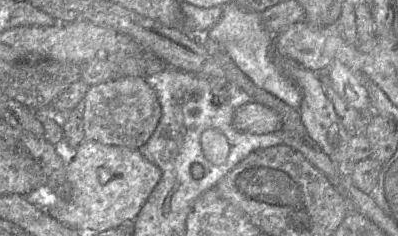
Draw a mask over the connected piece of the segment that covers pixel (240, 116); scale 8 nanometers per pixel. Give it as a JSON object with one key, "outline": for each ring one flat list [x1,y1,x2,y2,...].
{"outline":[[250,102,236,108,232,124,239,132,263,135,278,132,281,120,274,110]]}

